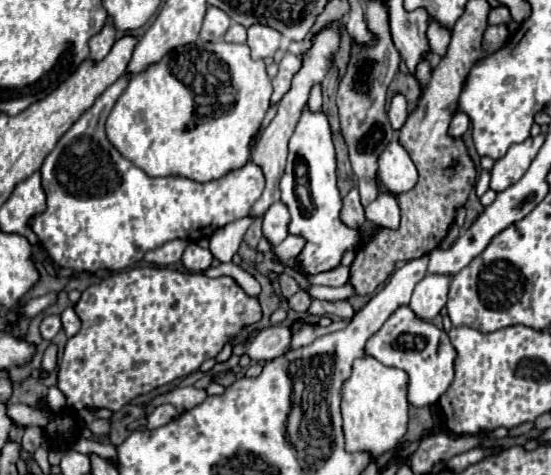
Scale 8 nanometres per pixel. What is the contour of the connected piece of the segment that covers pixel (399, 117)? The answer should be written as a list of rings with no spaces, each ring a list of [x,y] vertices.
[[[394,95],[392,99],[392,105],[390,105],[390,111],[388,111],[388,117],[390,117],[390,123],[392,123],[392,129],[394,131],[400,131],[404,121],[406,121],[406,99],[402,95]]]

